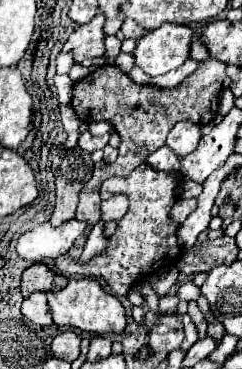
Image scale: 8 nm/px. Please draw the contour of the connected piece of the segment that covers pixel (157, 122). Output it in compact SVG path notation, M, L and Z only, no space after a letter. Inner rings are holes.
M209 58L201 62L201 66L187 76L177 88L161 90L155 86L139 86L135 84L127 74L119 70L115 64L107 64L97 68L93 74L89 74L85 80L75 84L73 88L73 108L79 116L79 120L87 122L109 122L117 130L120 136L119 156L113 164L105 164L99 161L94 164L92 178L83 186L81 196L79 196L79 208L77 208L77 220L97 224L101 218L101 198L99 198L99 188L101 184L112 176L127 176L131 170L135 170L139 164L147 162L147 156L161 148L165 144L165 138L169 130L181 122L189 120L193 124L209 124L219 106L219 94L223 90L225 82L225 64Z

